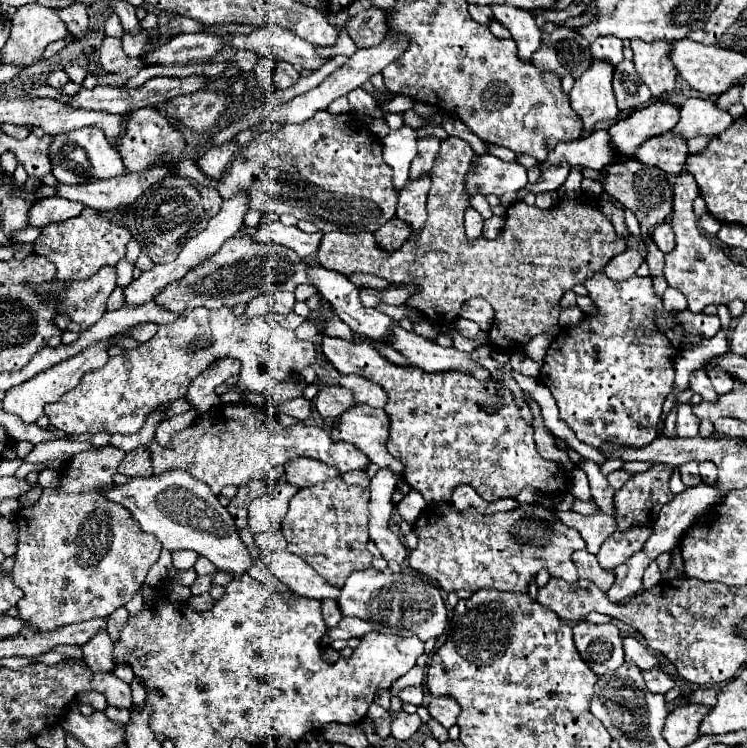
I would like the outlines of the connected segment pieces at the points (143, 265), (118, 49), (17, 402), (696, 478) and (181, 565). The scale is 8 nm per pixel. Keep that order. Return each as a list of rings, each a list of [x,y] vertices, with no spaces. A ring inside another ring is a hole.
[[[139,238],[139,243],[141,245],[141,253],[135,263],[135,266],[144,272],[151,269],[154,266],[154,263],[152,262],[152,260],[149,258],[147,254],[145,242],[142,238]]]
[[[105,36],[99,52],[101,52],[99,60],[105,72],[119,72],[125,78],[133,78],[143,68],[143,62],[131,62],[129,56],[125,56],[121,38],[117,36]]]
[[[107,340],[107,342],[103,342],[103,344],[89,346],[89,348],[85,348],[81,354],[77,354],[77,356],[73,356],[73,358],[69,358],[69,360],[63,360],[63,362],[55,364],[53,368],[49,368],[49,370],[45,370],[45,372],[33,376],[31,380],[27,380],[27,382],[23,382],[23,384],[19,384],[19,386],[7,390],[7,394],[5,394],[5,398],[3,398],[3,410],[9,412],[9,414],[19,416],[25,424],[35,422],[39,416],[43,416],[43,406],[45,406],[47,402],[57,402],[69,388],[75,388],[75,386],[79,384],[79,380],[81,380],[81,376],[83,376],[85,372],[95,370],[95,368],[101,368],[101,366],[107,362],[107,358],[109,358],[109,356],[107,356],[107,348],[109,348],[109,346],[111,346],[111,340]]]
[[[685,462],[685,464],[681,464],[679,466],[679,474],[681,474],[681,480],[685,482],[685,486],[697,486],[697,484],[701,484],[697,462]]]
[[[179,550],[177,554],[173,554],[173,566],[175,566],[177,570],[193,568],[197,560],[199,560],[199,554],[197,554],[195,550]]]

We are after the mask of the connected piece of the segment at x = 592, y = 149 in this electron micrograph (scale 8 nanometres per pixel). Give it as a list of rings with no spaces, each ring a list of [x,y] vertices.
[[[599,130],[589,138],[559,142],[555,150],[549,152],[547,160],[539,162],[539,168],[547,170],[551,166],[559,166],[561,162],[569,162],[571,166],[587,166],[593,170],[601,170],[603,166],[613,162],[613,150],[609,146],[607,130]]]

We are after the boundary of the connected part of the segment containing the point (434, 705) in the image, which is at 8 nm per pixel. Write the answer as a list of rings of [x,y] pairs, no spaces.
[[[437,696],[429,702],[427,706],[431,718],[435,718],[439,724],[443,724],[447,730],[457,722],[459,714],[461,714],[461,706],[459,702],[455,702],[455,698],[449,696]]]

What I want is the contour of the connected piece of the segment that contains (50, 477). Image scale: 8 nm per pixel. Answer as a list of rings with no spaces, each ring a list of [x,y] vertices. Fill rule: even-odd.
[[[45,468],[45,470],[41,470],[39,476],[37,484],[39,484],[41,488],[49,488],[49,486],[57,486],[57,482],[59,482],[59,472],[57,472],[57,470],[53,470],[53,468]],[[40,475],[41,480],[39,480]]]

